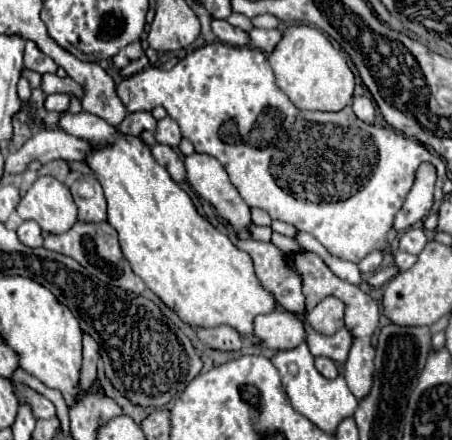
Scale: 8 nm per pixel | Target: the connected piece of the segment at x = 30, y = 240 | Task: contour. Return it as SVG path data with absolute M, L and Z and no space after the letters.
M23 221L17 229L17 235L19 235L21 243L27 247L41 247L43 245L41 227L35 221Z

